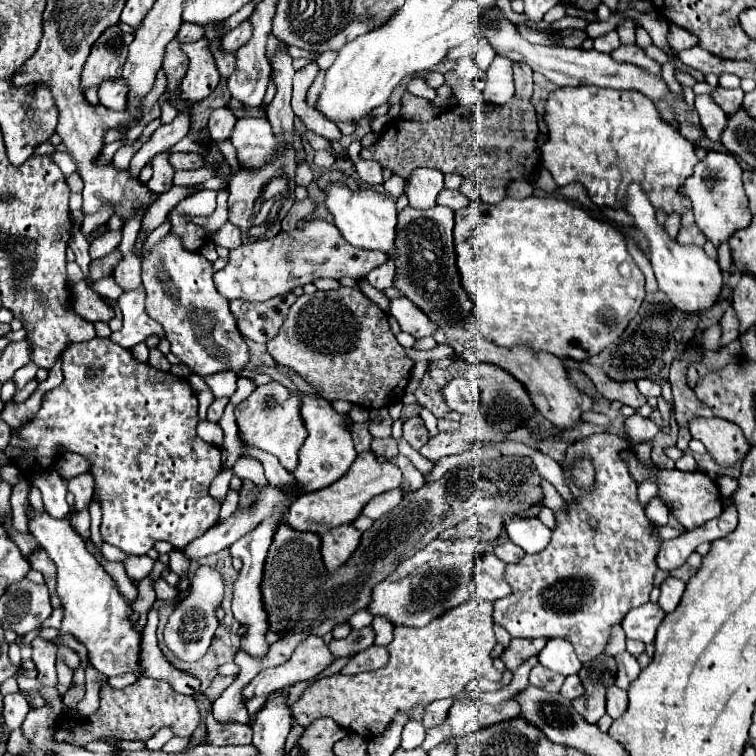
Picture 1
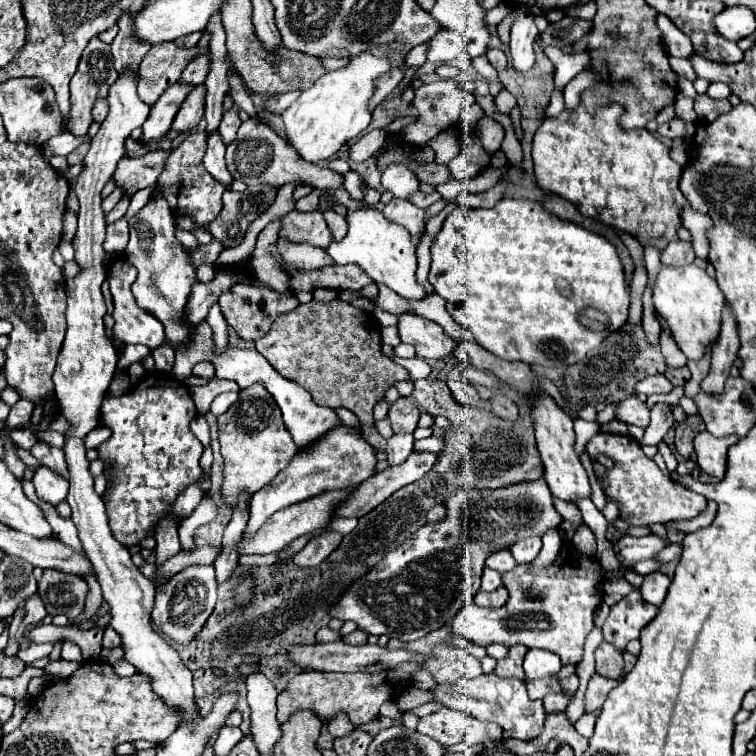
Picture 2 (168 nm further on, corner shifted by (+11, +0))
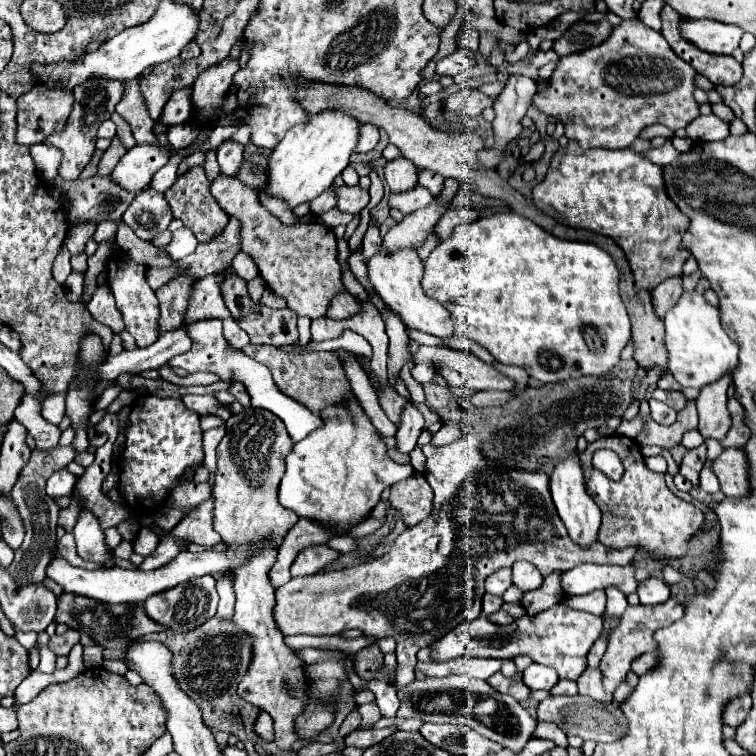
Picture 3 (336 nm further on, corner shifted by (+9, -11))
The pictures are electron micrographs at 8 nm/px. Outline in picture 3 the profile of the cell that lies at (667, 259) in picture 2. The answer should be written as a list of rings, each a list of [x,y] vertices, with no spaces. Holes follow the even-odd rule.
[[[670,276],[654,288],[654,312],[662,318],[682,294],[682,276]]]

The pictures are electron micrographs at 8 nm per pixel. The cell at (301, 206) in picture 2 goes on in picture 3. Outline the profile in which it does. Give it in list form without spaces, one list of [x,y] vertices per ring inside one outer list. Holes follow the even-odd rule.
[[[326,190],[326,192],[320,194],[316,200],[310,202],[310,212],[316,214],[316,216],[320,216],[320,214],[332,210],[334,206],[336,206],[336,196],[334,196],[332,190]]]

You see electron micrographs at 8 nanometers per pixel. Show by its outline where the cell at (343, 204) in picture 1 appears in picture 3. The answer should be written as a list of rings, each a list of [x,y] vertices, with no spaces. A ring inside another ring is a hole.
[[[398,248],[394,252],[378,252],[366,262],[366,266],[368,266],[368,280],[372,288],[402,318],[402,322],[408,328],[416,328],[440,338],[454,334],[454,322],[450,312],[440,302],[428,298],[422,292],[420,280],[424,274],[424,264],[412,248]]]

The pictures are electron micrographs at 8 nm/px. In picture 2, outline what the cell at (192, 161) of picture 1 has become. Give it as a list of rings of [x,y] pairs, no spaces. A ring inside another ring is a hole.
[[[150,151],[138,159],[122,157],[114,171],[116,187],[122,187],[122,195],[132,197],[138,189],[156,185],[166,159],[166,151]]]

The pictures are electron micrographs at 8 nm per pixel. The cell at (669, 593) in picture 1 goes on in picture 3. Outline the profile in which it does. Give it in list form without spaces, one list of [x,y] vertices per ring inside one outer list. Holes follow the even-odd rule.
[[[648,578],[638,584],[638,596],[644,606],[664,604],[670,598],[670,586],[660,578]]]

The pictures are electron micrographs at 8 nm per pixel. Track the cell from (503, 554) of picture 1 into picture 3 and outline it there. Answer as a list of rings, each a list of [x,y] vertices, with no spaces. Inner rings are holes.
[[[500,568],[486,578],[486,592],[502,596],[512,586],[512,572],[510,568]]]

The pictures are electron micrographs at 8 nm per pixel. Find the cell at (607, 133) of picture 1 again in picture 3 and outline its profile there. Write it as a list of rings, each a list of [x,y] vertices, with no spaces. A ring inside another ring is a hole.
[[[570,140],[568,146],[560,148],[550,162],[546,178],[534,186],[534,204],[548,216],[556,220],[564,220],[562,224],[572,228],[592,230],[604,236],[610,236],[628,256],[630,268],[634,272],[636,288],[654,288],[666,276],[682,274],[682,264],[690,256],[690,252],[682,246],[682,234],[686,232],[690,220],[678,210],[678,206],[670,200],[662,176],[662,168],[652,164],[642,154],[632,148],[626,150],[582,150],[576,140]]]

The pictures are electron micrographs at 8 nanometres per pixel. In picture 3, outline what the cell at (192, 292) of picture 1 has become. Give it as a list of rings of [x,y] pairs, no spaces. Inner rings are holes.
[[[144,188],[124,212],[122,220],[140,240],[152,242],[160,232],[168,228],[172,222],[172,212],[162,194],[154,192],[152,188]]]

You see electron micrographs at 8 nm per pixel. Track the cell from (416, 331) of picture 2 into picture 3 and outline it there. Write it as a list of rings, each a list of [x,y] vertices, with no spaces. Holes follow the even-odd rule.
[[[420,346],[414,354],[414,362],[432,364],[438,374],[456,388],[470,390],[508,390],[516,388],[516,382],[496,372],[490,364],[482,362],[478,356],[452,350],[444,346]]]

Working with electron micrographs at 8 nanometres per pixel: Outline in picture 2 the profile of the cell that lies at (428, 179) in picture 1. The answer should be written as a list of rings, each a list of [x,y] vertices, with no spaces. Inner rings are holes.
[[[392,163],[382,173],[382,187],[386,191],[394,193],[394,197],[408,199],[412,193],[418,191],[418,185],[420,185],[420,181],[418,181],[416,173],[412,173],[402,163]]]

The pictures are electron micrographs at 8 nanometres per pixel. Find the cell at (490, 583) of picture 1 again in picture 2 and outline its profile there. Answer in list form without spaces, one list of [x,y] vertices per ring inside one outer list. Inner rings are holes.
[[[500,587],[492,593],[484,593],[484,591],[478,591],[474,603],[480,605],[480,607],[502,607],[504,603],[508,601],[508,591],[506,587]]]

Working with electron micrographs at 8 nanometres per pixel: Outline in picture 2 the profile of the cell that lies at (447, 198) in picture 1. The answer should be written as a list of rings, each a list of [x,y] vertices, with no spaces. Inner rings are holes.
[[[418,191],[418,193],[412,193],[412,199],[408,199],[410,203],[414,203],[416,207],[422,207],[422,209],[426,209],[426,207],[430,207],[432,203],[436,203],[440,199],[440,193],[430,193],[430,195],[426,195],[426,193],[422,193],[422,191]]]

